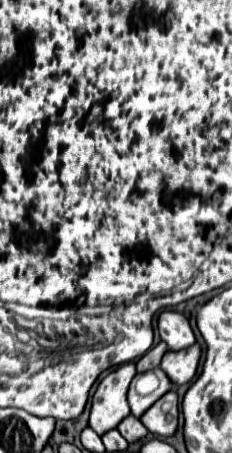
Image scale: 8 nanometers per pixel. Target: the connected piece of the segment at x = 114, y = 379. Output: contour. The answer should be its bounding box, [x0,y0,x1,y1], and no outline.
[89,362,137,436]

